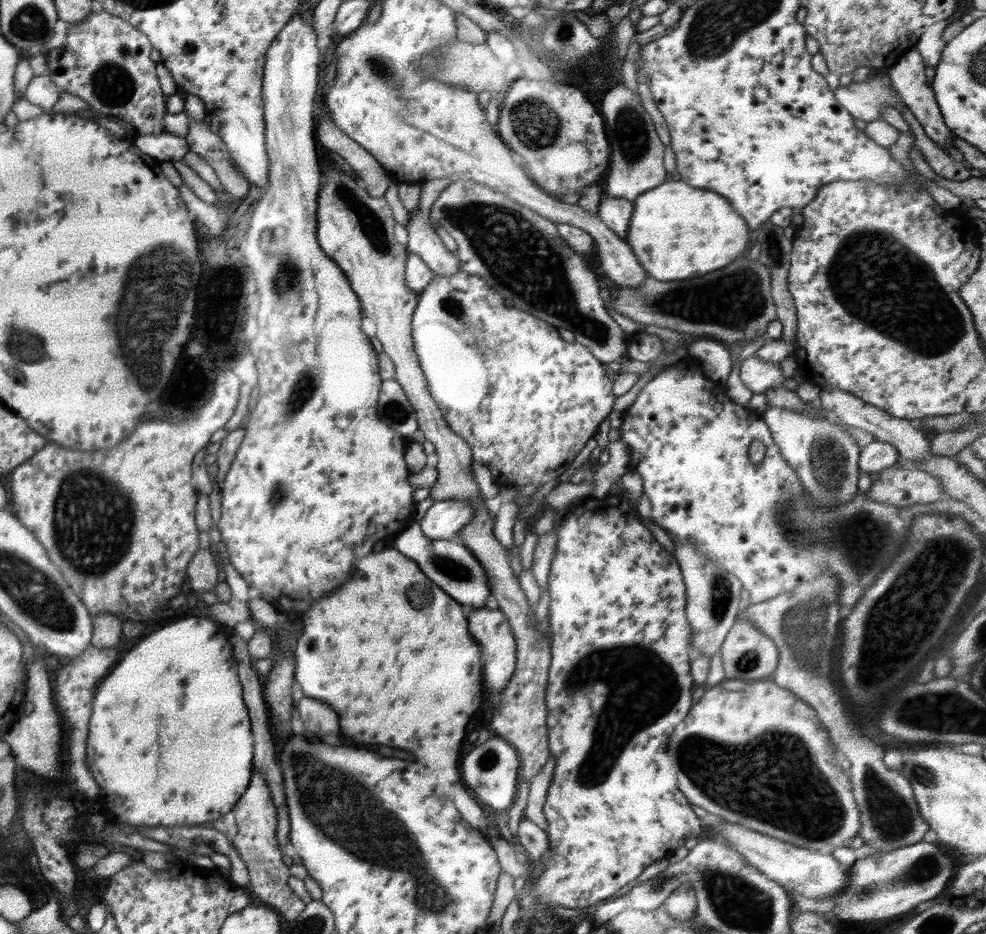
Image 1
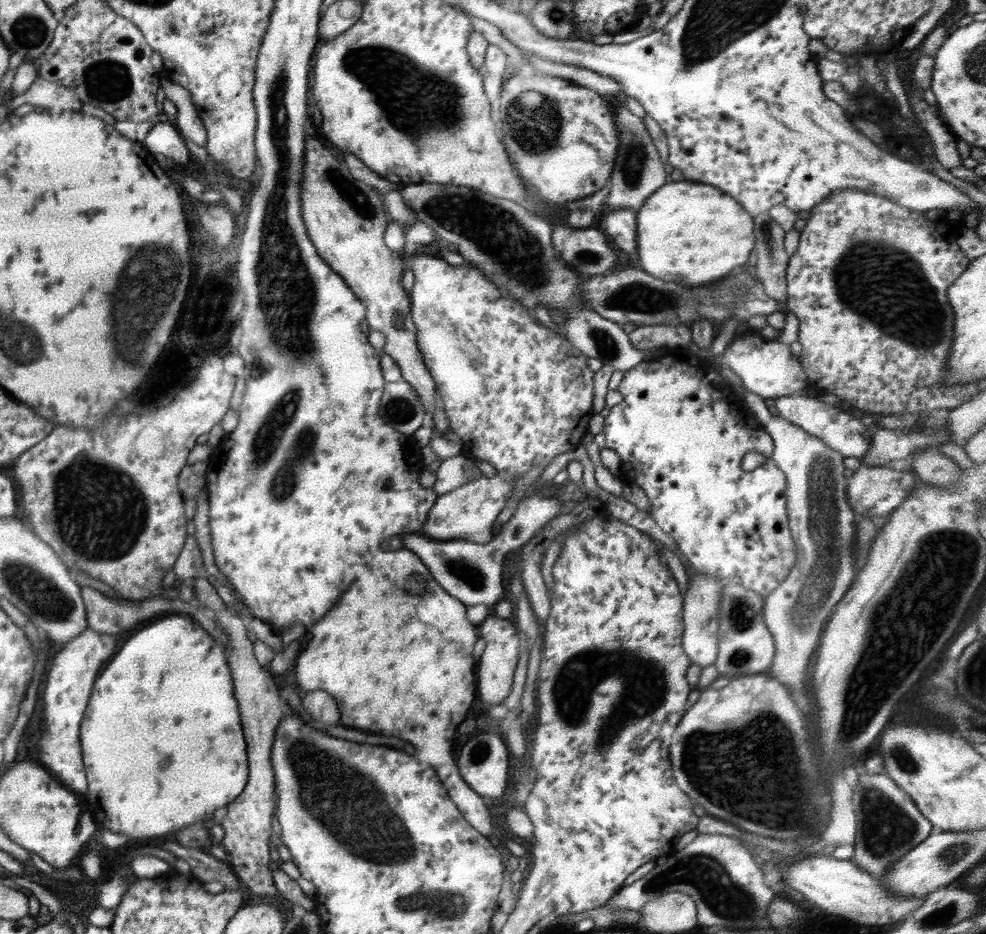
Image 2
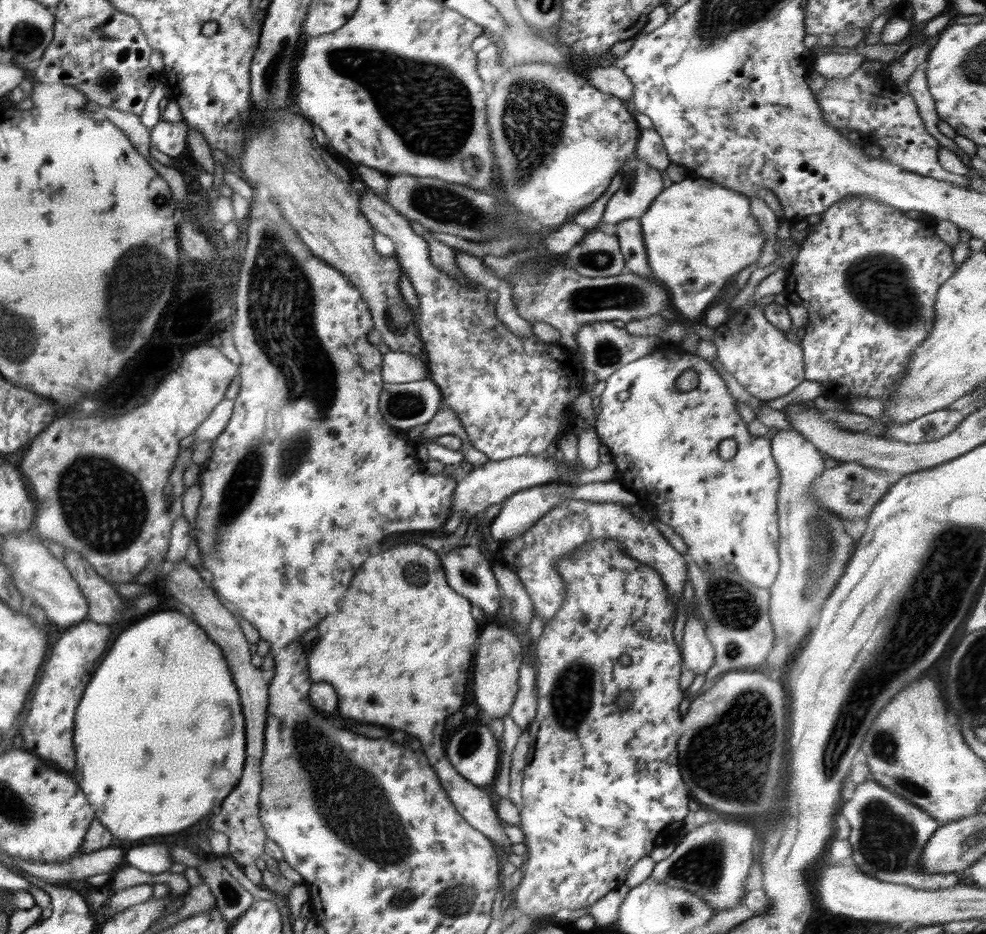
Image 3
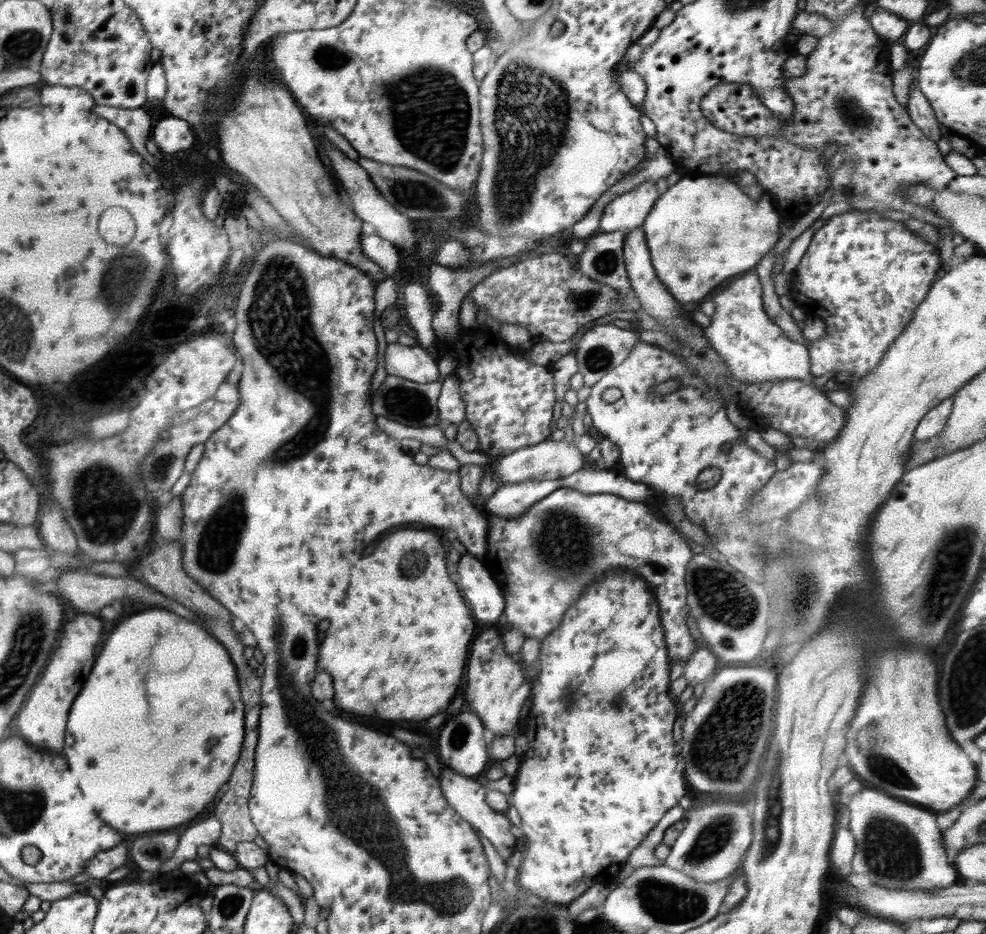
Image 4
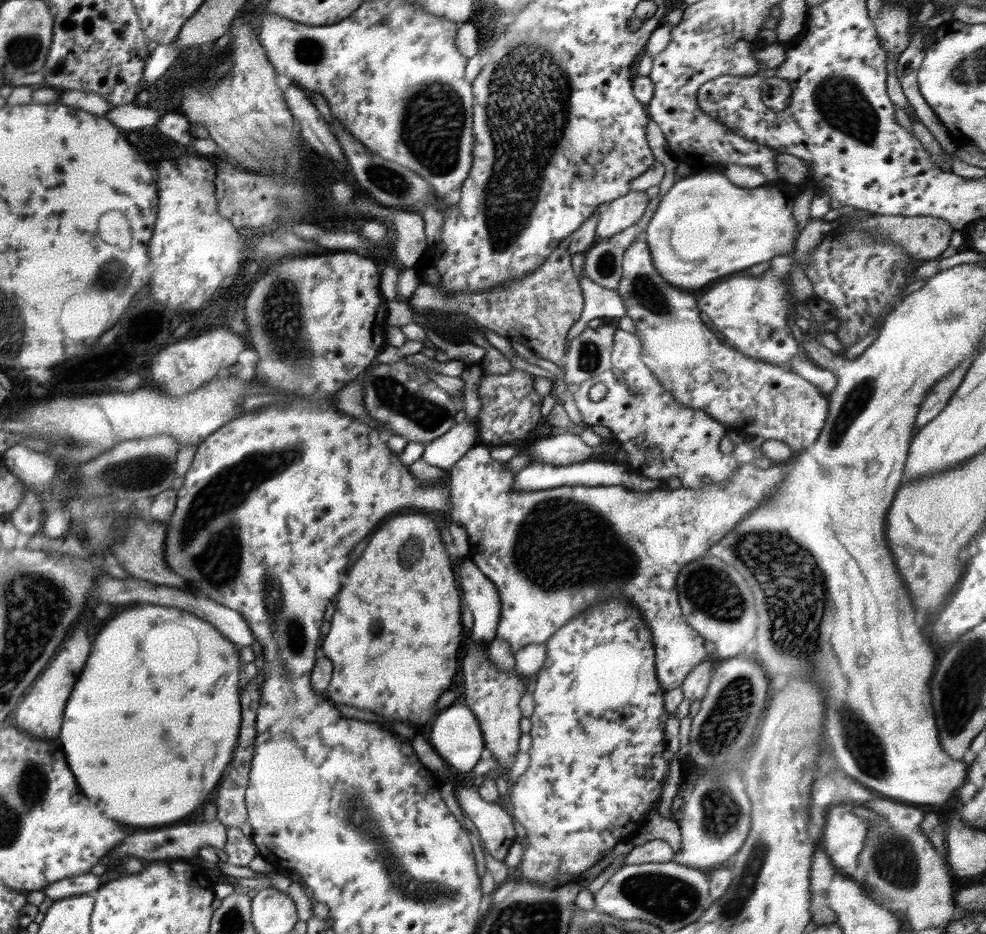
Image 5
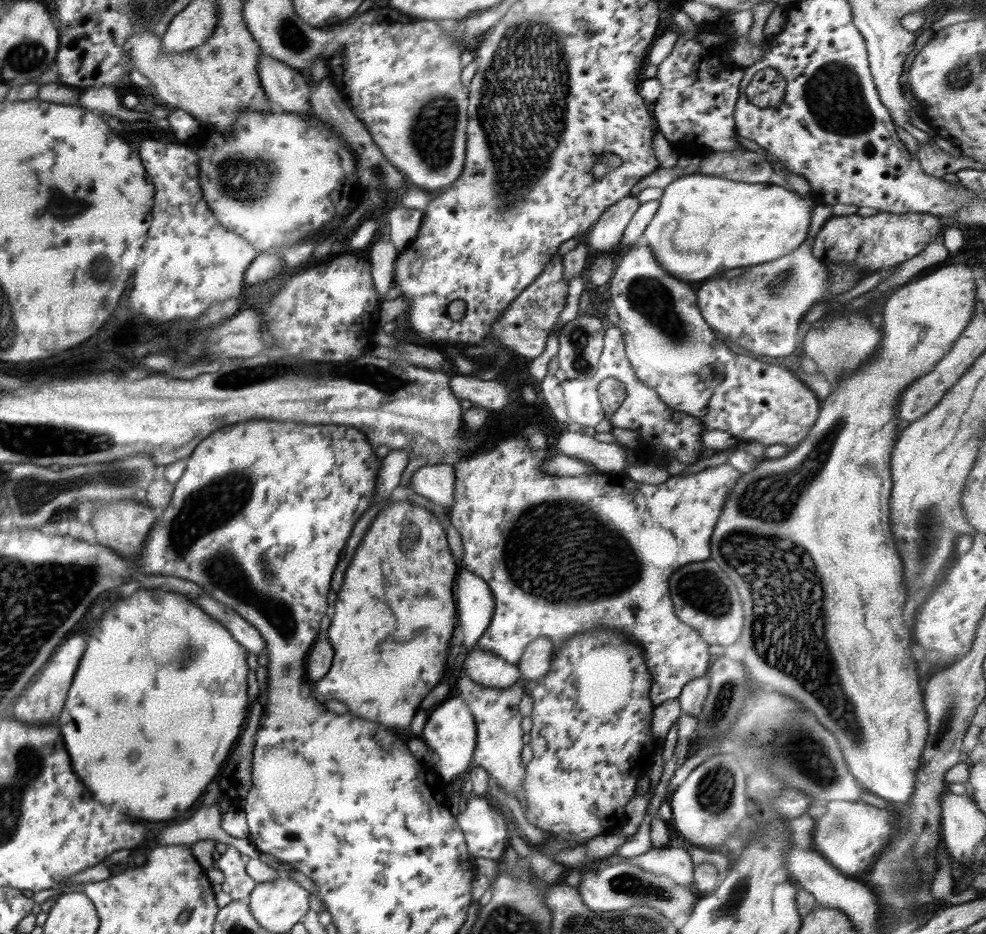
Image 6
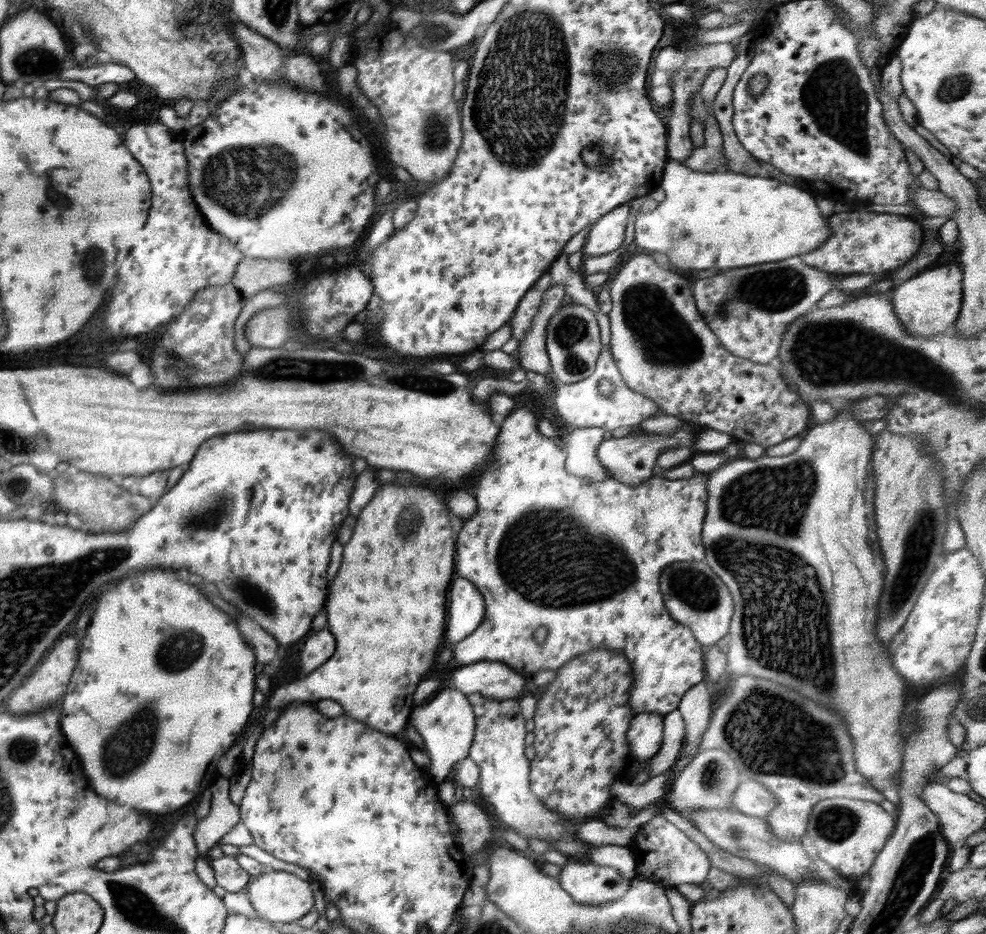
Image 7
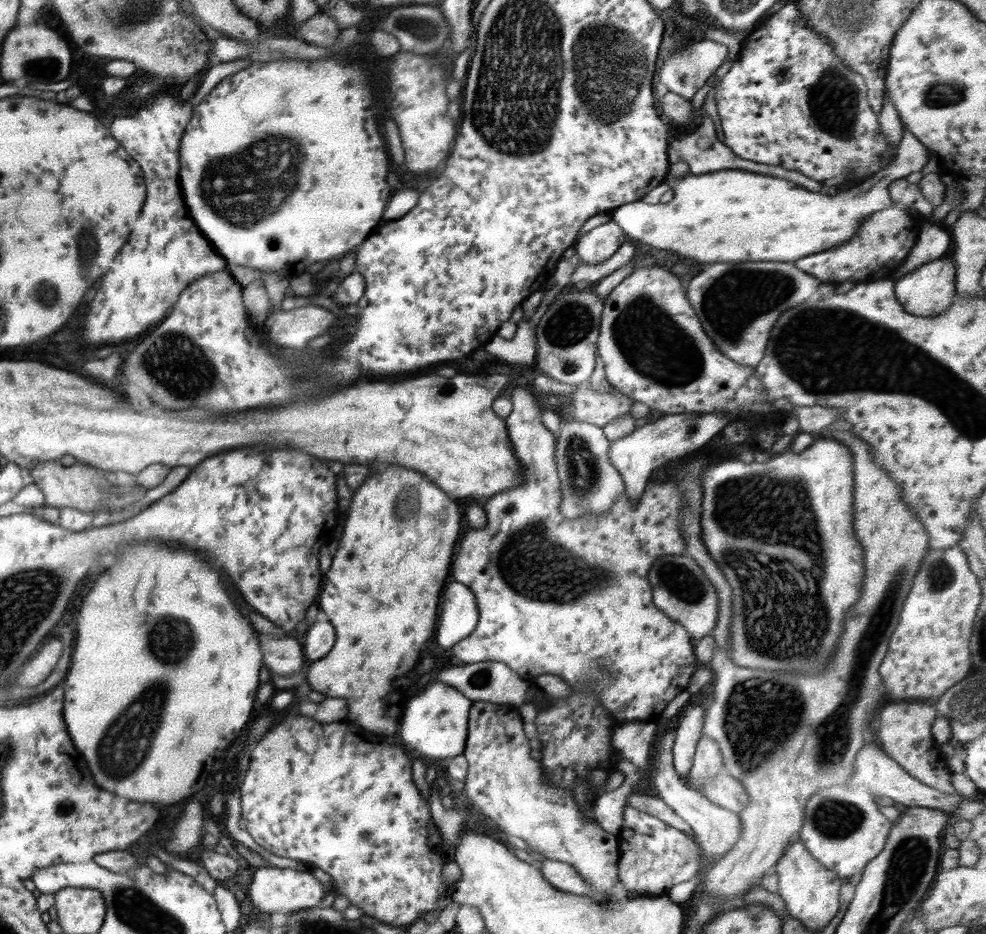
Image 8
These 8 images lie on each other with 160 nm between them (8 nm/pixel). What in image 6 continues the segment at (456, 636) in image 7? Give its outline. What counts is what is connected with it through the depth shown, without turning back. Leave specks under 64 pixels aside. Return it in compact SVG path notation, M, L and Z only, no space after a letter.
M460 568L459 572L454 598L464 644L470 649L486 632L494 614L495 600L490 587L480 576L464 568Z

